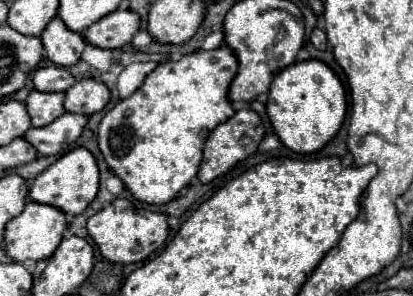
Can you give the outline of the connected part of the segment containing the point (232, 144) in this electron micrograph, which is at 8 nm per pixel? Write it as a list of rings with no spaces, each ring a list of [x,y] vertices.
[[[252,109],[236,111],[228,121],[220,123],[208,135],[208,139],[204,143],[204,159],[202,159],[202,165],[200,165],[200,171],[198,171],[198,179],[202,183],[210,183],[212,179],[224,175],[238,161],[244,161],[248,155],[252,155],[258,149],[262,137],[264,137],[264,127],[262,127],[262,121],[260,121],[258,113],[252,111]]]

